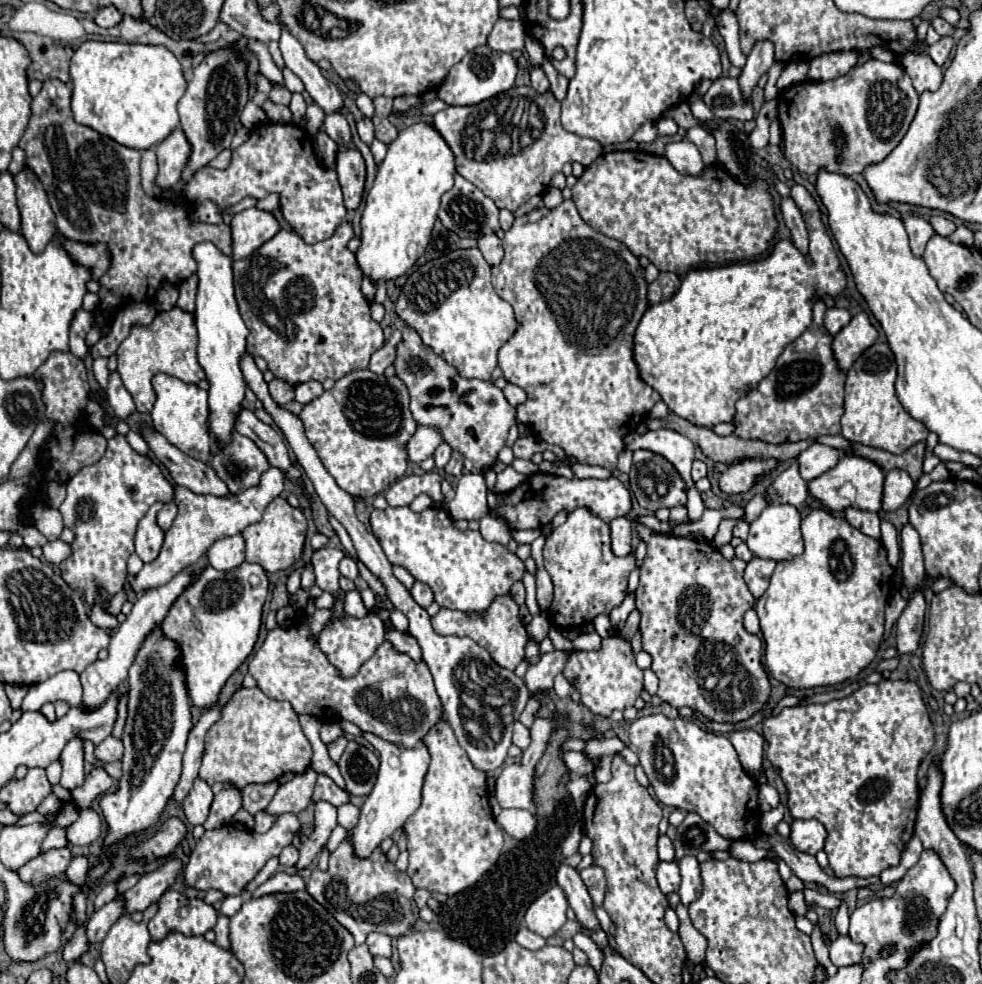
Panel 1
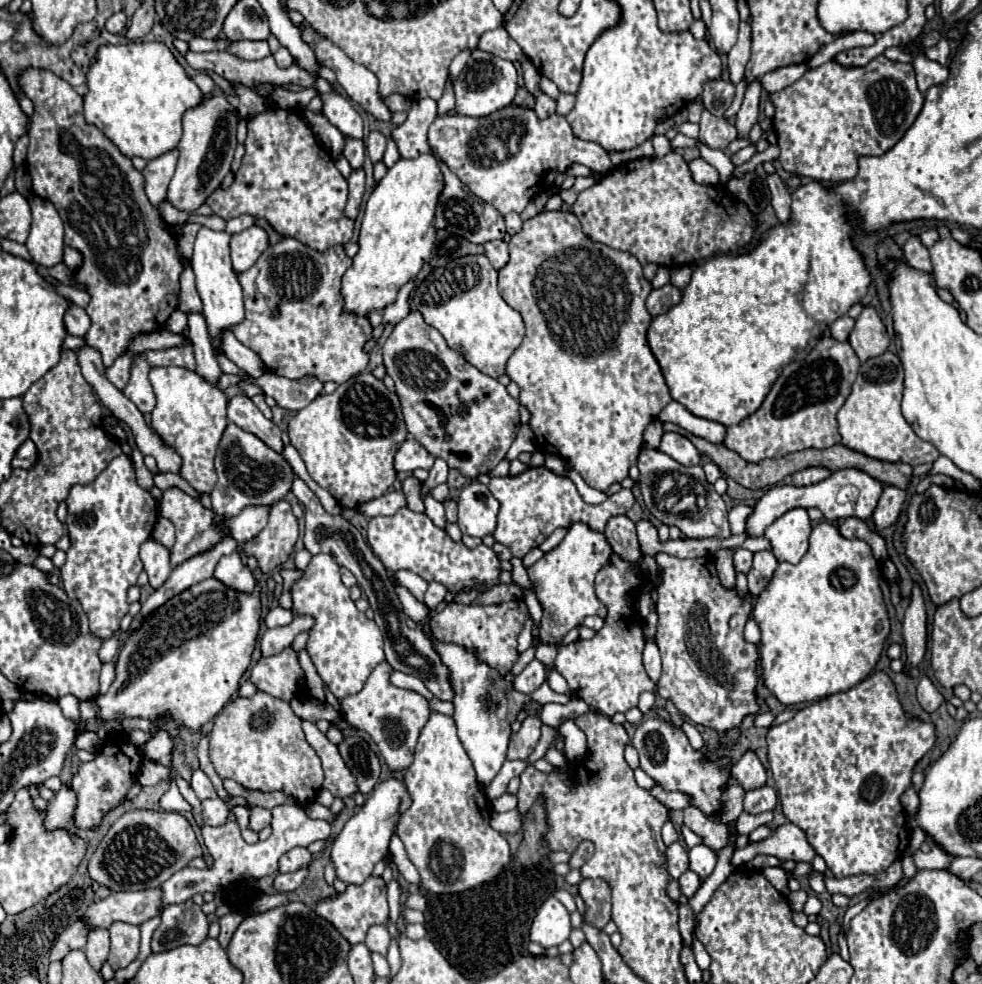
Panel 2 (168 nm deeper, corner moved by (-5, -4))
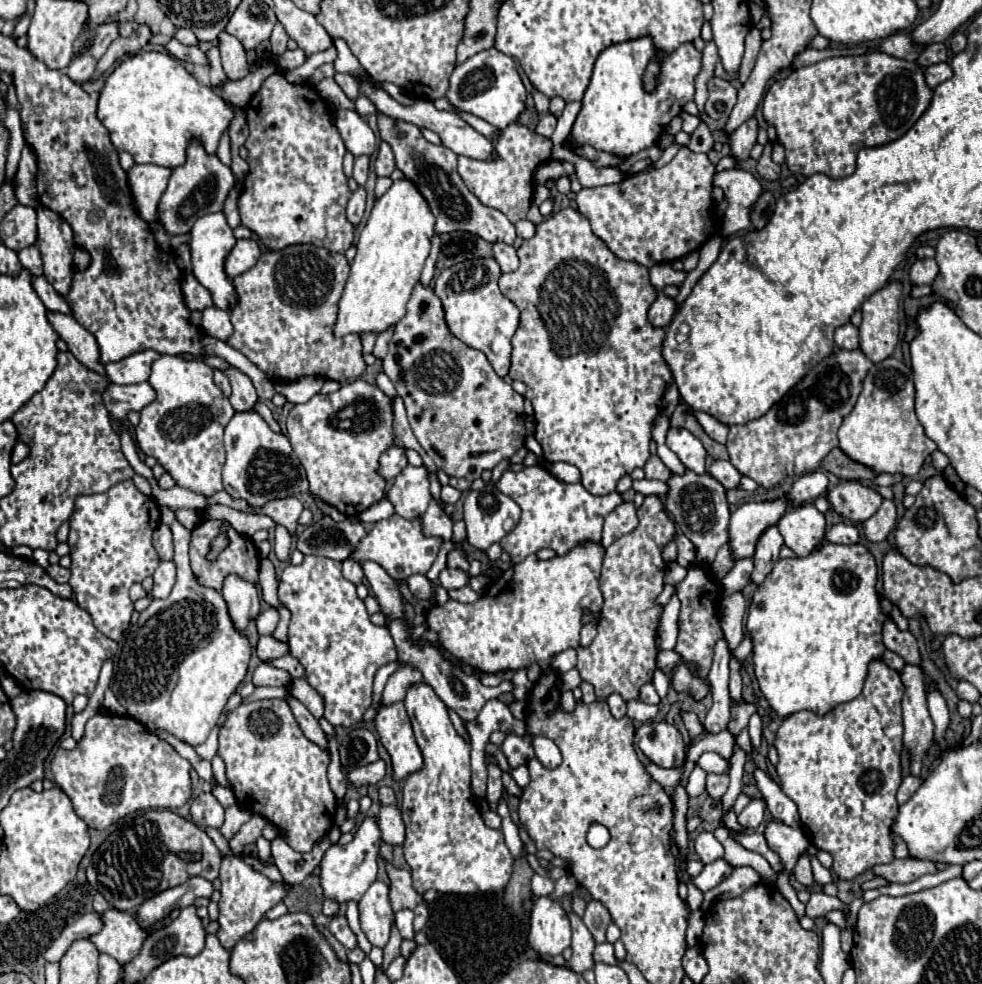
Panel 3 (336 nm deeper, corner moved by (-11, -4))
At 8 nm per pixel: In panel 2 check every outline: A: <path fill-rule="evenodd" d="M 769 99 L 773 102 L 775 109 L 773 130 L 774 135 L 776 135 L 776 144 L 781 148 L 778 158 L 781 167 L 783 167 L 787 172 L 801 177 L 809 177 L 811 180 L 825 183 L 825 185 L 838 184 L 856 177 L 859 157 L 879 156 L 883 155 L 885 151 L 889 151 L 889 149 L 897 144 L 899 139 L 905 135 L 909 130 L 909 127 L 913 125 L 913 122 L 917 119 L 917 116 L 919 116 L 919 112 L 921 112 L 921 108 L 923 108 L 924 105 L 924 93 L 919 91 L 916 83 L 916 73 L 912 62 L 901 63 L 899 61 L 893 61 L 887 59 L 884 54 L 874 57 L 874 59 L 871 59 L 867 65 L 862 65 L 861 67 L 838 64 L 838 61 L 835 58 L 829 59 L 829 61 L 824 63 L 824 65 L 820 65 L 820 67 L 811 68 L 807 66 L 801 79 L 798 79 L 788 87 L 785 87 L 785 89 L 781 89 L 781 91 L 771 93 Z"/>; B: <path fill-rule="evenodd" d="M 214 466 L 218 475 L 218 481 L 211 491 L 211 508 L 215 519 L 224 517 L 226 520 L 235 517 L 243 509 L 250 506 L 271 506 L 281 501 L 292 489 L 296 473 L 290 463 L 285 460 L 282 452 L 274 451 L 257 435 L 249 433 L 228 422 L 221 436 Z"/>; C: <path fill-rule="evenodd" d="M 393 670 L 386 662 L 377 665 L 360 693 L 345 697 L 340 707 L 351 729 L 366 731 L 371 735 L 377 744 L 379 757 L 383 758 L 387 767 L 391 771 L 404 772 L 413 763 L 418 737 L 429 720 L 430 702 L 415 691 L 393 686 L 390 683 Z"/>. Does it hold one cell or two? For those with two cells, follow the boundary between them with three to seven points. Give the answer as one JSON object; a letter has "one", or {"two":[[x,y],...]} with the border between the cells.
{"A":"one","B":"one","C":"one"}

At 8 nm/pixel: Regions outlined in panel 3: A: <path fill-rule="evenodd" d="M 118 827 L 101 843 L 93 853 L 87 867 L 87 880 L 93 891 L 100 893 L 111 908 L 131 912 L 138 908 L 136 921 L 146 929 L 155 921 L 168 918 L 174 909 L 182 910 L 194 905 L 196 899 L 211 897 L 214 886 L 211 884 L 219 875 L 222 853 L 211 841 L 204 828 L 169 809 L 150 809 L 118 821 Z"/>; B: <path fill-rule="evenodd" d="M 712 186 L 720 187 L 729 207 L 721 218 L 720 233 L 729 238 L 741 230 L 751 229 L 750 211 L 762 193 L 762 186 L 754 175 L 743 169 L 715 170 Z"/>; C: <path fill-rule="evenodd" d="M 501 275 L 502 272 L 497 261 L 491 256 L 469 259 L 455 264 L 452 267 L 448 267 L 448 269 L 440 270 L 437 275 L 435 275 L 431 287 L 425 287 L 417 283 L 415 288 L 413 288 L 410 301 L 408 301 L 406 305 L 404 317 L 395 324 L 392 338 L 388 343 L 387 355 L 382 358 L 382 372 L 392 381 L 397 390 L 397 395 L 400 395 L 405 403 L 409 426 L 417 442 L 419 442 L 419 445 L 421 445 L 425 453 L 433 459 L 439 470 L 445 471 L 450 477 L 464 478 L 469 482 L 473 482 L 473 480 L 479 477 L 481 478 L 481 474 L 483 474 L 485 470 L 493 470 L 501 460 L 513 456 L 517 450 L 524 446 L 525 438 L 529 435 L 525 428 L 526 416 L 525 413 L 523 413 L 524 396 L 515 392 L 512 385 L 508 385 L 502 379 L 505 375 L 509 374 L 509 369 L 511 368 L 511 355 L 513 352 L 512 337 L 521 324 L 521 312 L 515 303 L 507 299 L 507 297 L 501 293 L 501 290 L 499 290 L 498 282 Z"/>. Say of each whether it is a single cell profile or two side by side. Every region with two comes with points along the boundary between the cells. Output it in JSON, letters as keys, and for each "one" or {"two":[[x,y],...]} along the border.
{"A":{"two":[[212,881],[198,874],[191,875],[179,884],[165,888],[147,898],[137,907]]},"B":"one","C":{"two":[[431,287],[439,299],[446,327],[466,344],[480,350],[501,378]]}}

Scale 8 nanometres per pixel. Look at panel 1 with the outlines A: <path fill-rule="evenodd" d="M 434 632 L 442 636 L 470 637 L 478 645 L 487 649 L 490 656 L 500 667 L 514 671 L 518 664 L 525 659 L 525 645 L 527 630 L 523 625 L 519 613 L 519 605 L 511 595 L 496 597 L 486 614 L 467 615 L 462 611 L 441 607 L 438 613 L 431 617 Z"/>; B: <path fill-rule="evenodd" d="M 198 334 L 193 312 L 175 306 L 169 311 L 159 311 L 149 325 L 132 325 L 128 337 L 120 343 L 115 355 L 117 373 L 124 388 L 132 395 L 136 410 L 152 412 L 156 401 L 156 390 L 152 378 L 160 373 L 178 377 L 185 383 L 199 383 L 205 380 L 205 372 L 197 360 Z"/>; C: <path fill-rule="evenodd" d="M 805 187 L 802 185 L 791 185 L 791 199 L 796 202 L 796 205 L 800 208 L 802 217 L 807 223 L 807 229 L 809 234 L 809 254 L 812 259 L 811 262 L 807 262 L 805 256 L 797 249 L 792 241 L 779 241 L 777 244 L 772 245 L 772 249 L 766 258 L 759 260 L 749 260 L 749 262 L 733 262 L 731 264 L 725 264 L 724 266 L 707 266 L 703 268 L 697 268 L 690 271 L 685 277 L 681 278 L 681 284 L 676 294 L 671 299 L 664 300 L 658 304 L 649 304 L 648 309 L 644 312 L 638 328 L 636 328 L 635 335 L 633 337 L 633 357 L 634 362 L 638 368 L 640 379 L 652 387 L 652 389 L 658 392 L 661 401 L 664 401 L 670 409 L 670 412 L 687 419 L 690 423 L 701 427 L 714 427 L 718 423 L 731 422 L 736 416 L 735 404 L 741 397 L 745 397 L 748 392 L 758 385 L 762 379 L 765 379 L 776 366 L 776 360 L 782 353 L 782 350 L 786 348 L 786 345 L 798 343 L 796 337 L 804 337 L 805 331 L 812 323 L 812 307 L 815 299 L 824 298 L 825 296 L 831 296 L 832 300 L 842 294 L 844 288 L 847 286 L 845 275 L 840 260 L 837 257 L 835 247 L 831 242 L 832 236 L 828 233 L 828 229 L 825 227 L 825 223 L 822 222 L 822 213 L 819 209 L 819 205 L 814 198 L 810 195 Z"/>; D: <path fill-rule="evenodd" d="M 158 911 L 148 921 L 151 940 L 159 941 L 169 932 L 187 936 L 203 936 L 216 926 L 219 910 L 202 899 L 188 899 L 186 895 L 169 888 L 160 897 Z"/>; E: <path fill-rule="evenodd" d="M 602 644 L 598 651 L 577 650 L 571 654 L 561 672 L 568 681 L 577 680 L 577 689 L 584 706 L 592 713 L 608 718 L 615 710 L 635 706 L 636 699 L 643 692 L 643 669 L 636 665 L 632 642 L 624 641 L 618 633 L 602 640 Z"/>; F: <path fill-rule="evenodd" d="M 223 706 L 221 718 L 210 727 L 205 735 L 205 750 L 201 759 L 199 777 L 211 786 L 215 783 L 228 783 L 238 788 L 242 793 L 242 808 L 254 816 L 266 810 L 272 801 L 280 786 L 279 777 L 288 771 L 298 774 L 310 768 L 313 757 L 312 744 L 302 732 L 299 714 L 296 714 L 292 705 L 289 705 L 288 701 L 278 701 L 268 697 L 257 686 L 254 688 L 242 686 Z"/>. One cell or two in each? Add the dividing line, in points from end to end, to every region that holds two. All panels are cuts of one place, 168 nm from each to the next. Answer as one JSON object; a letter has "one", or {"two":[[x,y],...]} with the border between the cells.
{"A":"one","B":"one","C":"one","D":"one","E":"one","F":{"two":[[277,780],[246,784],[238,789]]}}

